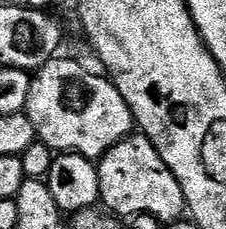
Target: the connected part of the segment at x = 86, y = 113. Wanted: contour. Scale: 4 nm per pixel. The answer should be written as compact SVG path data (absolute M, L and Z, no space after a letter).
M55 59L33 74L24 112L32 123L37 140L58 153L76 152L91 159L101 159L109 149L116 147L116 143L135 132L134 115L124 101L124 95L120 95L109 76L98 73L89 73L78 61Z

